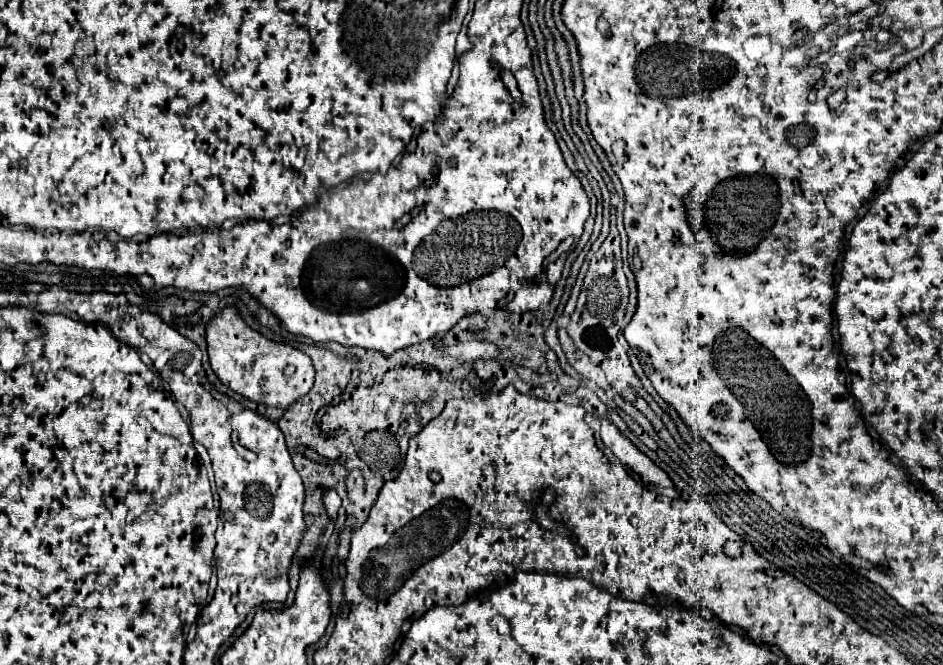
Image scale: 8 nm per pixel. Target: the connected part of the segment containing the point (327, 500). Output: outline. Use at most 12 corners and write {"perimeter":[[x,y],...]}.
{"perimeter":[[334,490],[324,492],[328,516],[336,516],[342,500]]}

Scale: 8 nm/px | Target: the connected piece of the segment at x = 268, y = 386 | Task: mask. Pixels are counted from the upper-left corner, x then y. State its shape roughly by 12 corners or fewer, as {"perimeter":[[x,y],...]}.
{"perimeter":[[236,308],[208,322],[210,366],[286,410],[314,384],[308,354],[270,342]]}

